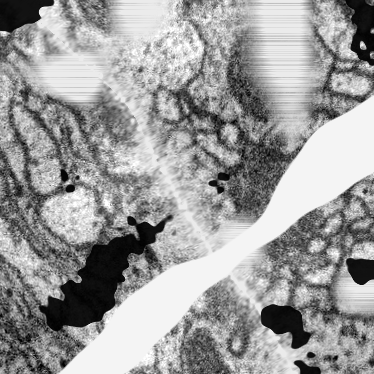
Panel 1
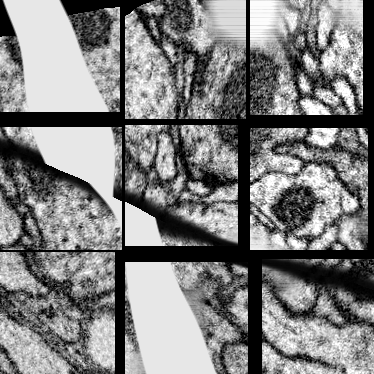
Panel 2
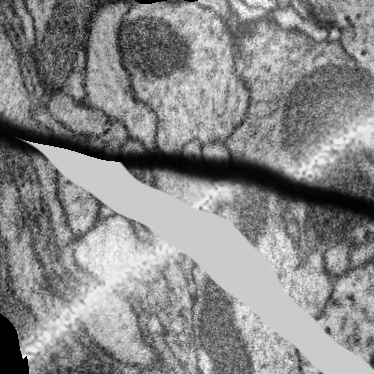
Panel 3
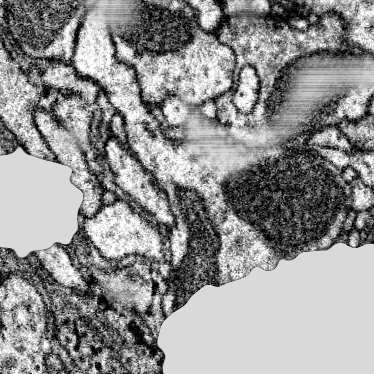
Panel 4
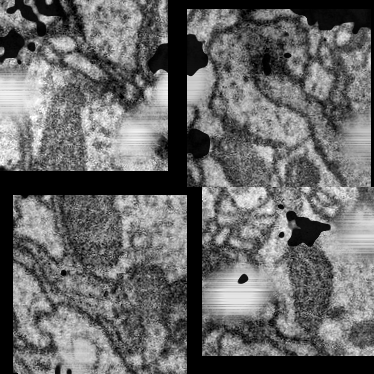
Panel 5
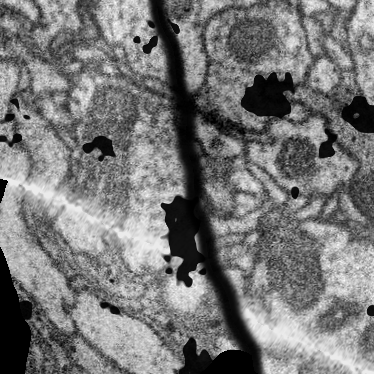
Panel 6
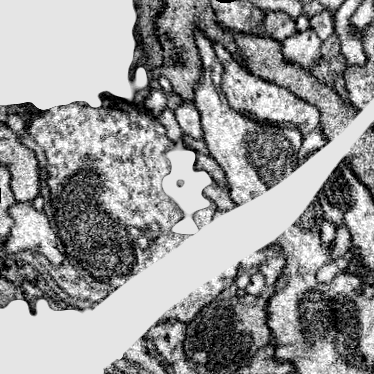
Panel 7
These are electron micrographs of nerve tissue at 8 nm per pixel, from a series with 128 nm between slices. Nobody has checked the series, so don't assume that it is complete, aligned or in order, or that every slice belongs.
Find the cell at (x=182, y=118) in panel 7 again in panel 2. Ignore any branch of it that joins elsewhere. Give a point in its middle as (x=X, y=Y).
(x=166, y=156)

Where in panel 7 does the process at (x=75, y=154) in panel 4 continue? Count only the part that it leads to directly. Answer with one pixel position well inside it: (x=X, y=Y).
(x=25, y=169)

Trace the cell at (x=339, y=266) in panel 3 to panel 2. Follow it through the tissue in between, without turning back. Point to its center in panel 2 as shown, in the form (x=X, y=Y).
(x=300, y=295)

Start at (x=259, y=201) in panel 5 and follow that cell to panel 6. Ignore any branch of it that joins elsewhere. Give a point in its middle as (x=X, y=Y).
(x=246, y=203)

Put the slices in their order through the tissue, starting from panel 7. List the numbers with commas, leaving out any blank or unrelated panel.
7, 5, 6, 2, 1, 3, 4

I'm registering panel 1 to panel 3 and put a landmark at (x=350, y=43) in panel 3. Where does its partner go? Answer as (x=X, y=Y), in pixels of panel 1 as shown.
(x=314, y=9)

